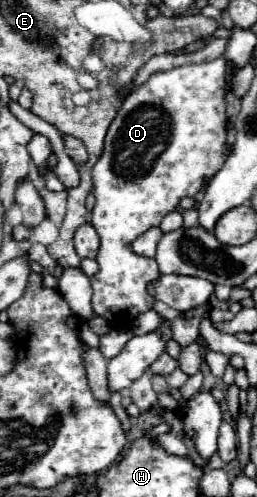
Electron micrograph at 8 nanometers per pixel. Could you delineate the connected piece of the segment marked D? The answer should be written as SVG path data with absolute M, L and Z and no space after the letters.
M217 58L213 62L203 62L203 64L191 64L191 66L179 66L175 70L169 70L169 72L159 72L159 74L153 74L143 86L135 88L123 102L121 110L117 112L115 120L111 122L109 126L109 132L105 136L105 150L101 154L101 158L97 160L97 164L93 166L93 194L95 194L95 208L93 208L93 218L91 218L91 224L95 226L99 238L101 238L101 246L99 246L99 252L97 252L97 264L99 264L99 272L95 276L91 276L91 286L93 286L93 312L101 318L105 318L113 328L119 328L119 330L131 330L135 320L147 312L147 310L153 310L153 304L155 304L155 296L149 294L149 284L153 280L157 280L161 276L159 268L157 268L157 262L153 258L145 258L145 256L139 256L131 250L131 244L137 236L145 234L149 228L153 226L159 226L163 216L173 212L179 204L179 198L183 196L195 196L197 190L201 188L203 184L203 178L205 176L213 176L225 162L227 158L227 146L225 146L225 136L227 136L227 116L225 116L225 102L223 102L223 96L225 96L225 68L227 68L227 62L225 58Z

